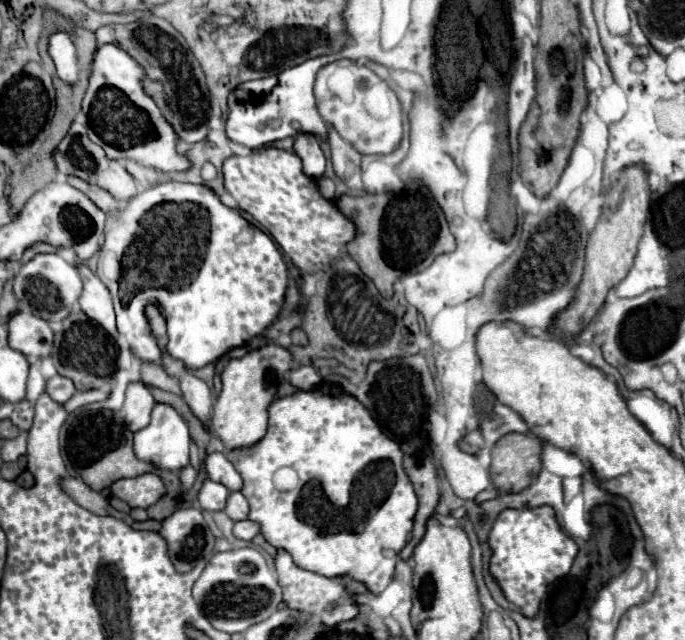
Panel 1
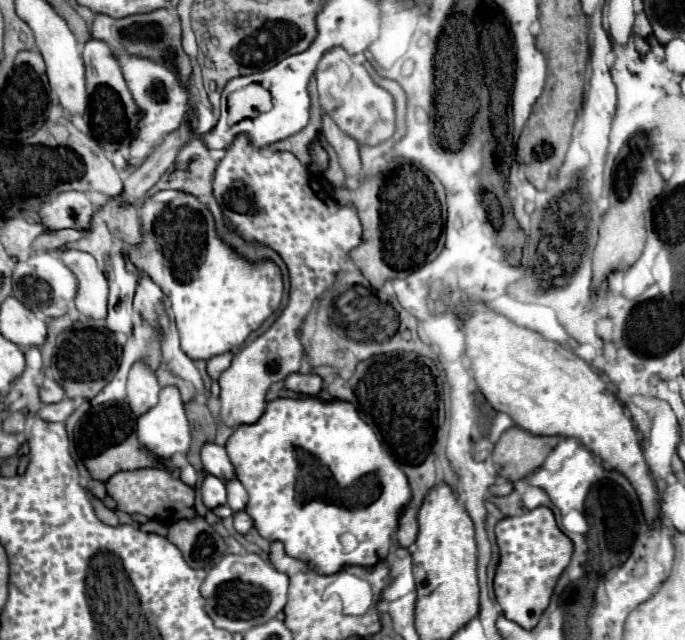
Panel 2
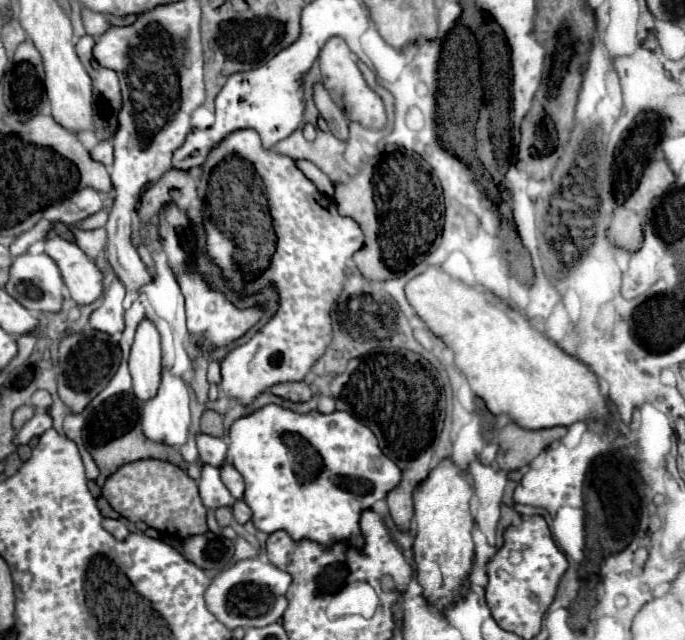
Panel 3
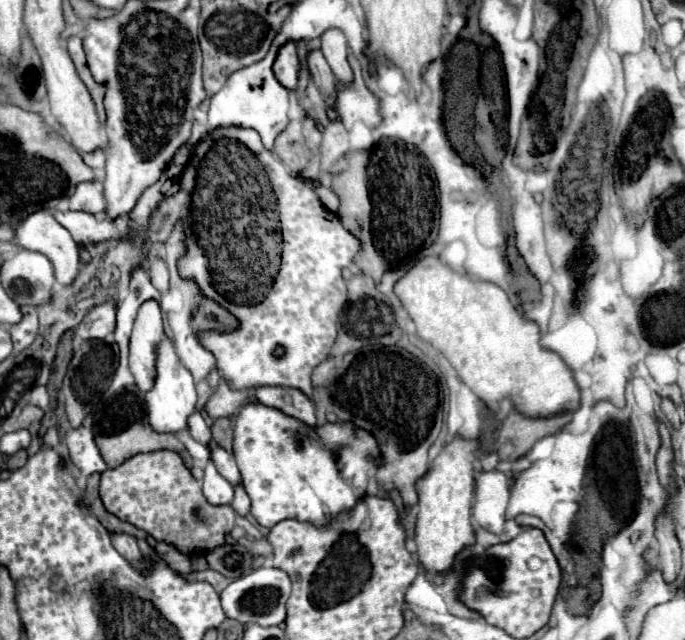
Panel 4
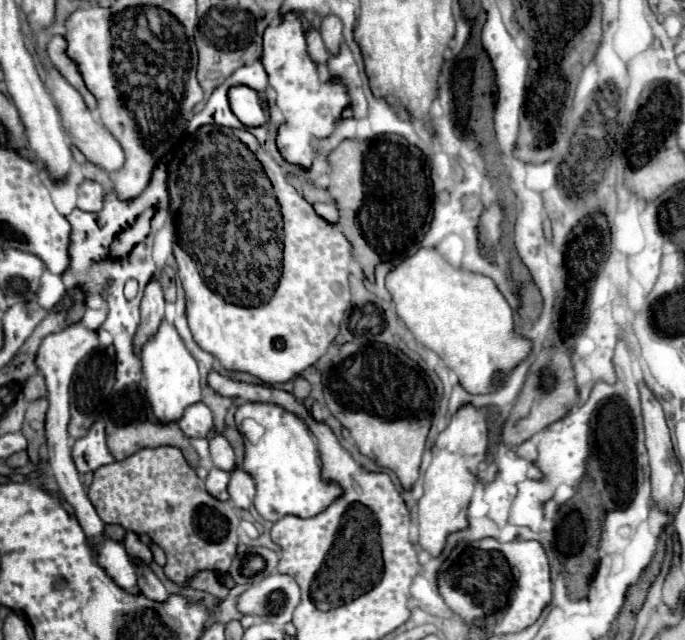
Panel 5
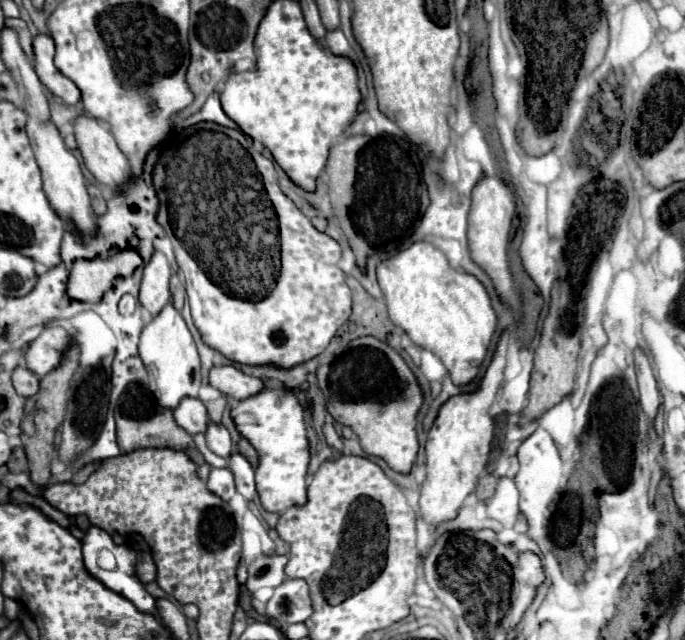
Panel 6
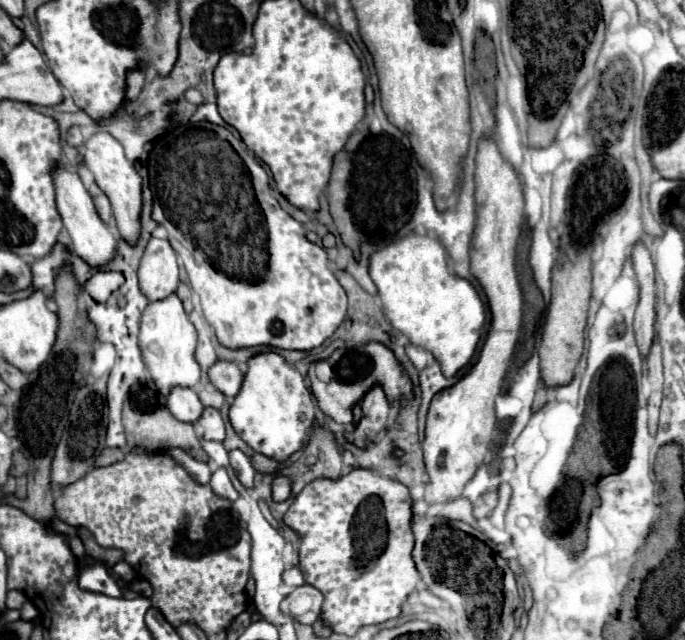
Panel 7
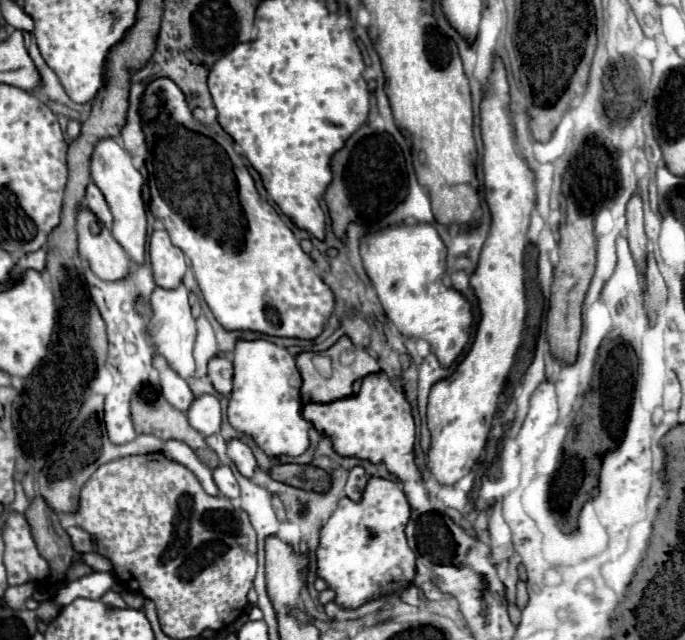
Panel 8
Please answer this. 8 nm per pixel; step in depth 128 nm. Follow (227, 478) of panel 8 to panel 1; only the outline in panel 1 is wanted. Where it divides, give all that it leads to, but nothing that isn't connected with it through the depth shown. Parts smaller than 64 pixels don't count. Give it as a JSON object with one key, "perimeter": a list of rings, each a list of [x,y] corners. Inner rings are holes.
{"perimeter":[[[204,480],[200,492],[198,492],[198,502],[202,506],[202,510],[214,512],[214,510],[224,510],[228,500],[228,490],[212,480]]]}

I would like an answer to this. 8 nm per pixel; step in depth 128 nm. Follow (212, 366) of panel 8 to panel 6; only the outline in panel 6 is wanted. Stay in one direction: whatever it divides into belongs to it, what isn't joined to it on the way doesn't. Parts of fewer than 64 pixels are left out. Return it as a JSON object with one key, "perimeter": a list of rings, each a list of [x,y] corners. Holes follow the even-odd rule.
{"perimeter":[[[234,366],[212,368],[210,370],[210,384],[226,396],[234,396],[236,400],[250,398],[250,396],[264,390],[262,380],[258,380],[254,376],[246,376],[240,370],[236,370]]]}

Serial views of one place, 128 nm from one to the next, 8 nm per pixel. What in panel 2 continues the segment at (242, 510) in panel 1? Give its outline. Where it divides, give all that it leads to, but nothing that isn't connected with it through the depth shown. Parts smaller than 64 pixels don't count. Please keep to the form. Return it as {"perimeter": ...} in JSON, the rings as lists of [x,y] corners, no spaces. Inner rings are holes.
{"perimeter":[[[230,480],[230,482],[226,482],[226,488],[228,488],[228,506],[232,508],[232,512],[244,510],[246,502],[248,502],[248,494],[246,494],[244,486],[238,480]]]}

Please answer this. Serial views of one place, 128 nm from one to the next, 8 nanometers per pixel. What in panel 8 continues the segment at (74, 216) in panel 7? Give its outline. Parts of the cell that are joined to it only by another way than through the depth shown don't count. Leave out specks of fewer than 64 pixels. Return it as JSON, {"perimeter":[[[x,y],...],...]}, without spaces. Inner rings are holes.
{"perimeter":[[[80,204],[76,210],[76,232],[78,252],[98,278],[120,280],[128,274],[130,258],[112,232],[96,218],[94,212],[88,210],[86,204]]]}

